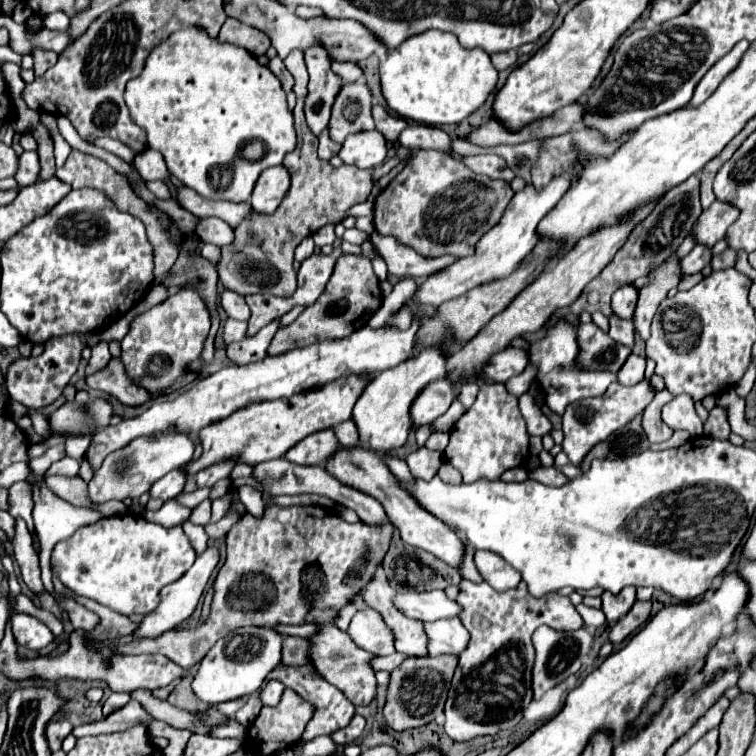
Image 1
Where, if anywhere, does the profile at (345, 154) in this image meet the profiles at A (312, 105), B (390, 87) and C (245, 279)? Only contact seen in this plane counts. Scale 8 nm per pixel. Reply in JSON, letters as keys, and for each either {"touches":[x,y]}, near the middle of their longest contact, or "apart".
{"A":"apart","B":"apart","C":{"touches":[357,167]}}

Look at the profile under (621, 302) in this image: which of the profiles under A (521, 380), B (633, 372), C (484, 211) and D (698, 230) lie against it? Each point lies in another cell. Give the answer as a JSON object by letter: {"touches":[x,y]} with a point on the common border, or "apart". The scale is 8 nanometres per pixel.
{"A":"apart","B":"apart","C":"apart","D":"apart"}

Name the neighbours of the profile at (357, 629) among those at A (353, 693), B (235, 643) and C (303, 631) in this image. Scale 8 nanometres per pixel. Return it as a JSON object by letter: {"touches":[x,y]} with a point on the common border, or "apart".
{"A":{"touches":[357,645]},"B":"apart","C":"apart"}

